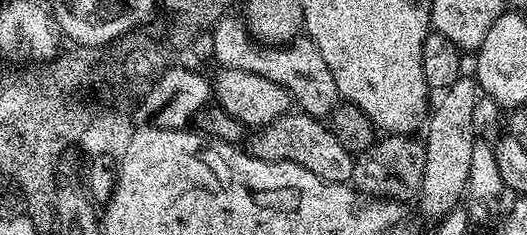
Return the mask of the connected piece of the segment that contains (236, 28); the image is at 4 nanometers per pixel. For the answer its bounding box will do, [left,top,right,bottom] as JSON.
[212,17,340,120]

